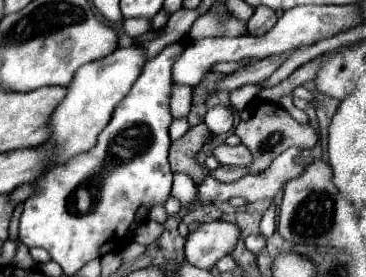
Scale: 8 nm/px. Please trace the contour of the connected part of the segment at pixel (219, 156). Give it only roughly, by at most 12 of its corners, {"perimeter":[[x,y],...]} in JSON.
{"perimeter":[[220,144],[212,156],[220,164],[246,166],[250,150]]}

